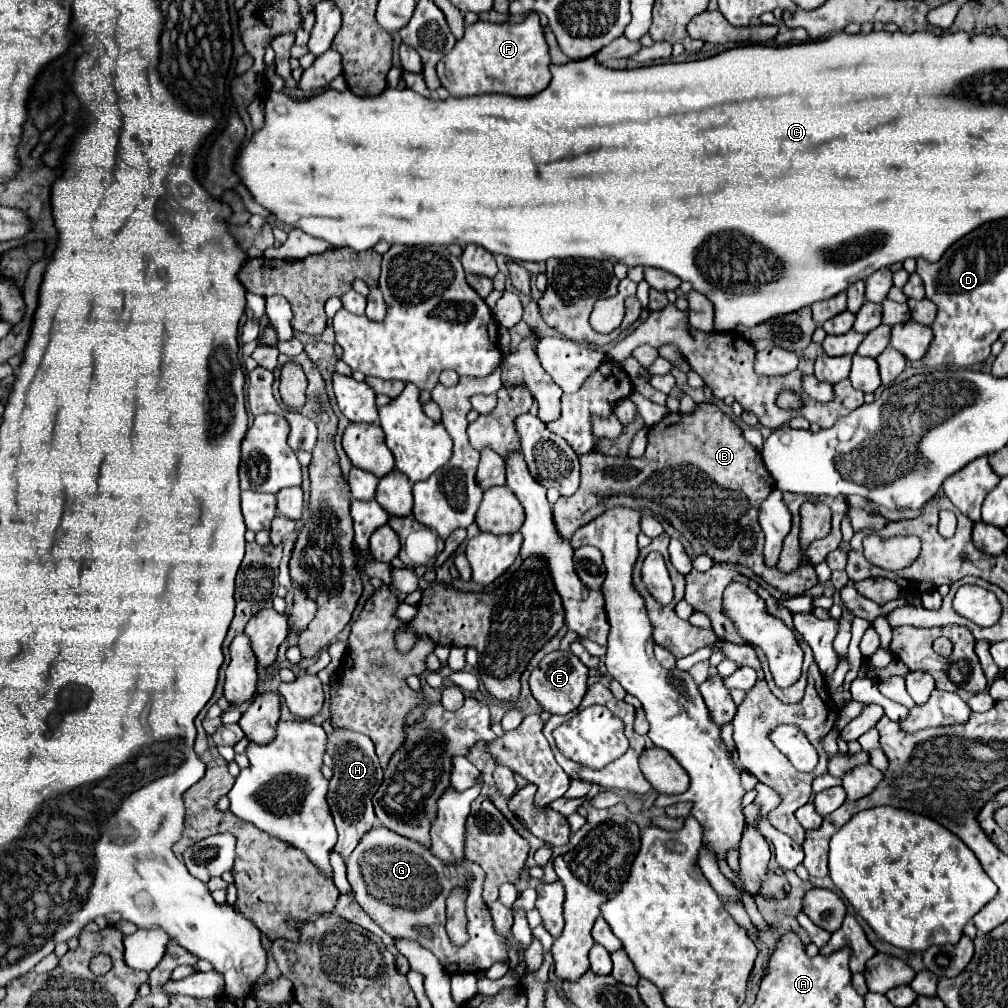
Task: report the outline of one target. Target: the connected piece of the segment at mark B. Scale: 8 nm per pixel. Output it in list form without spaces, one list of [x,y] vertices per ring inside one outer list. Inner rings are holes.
[[[712,402],[696,404],[696,410],[692,414],[678,414],[678,412],[666,414],[662,422],[650,428],[648,448],[642,458],[606,456],[602,452],[590,450],[580,456],[580,466],[582,466],[580,488],[570,498],[560,498],[552,508],[554,522],[560,528],[562,538],[572,538],[572,534],[580,526],[588,524],[596,516],[616,506],[626,506],[638,512],[646,510],[666,518],[692,544],[694,554],[706,554],[718,564],[748,566],[754,574],[758,574],[770,586],[778,588],[788,596],[800,596],[818,584],[814,564],[806,556],[802,558],[800,566],[790,574],[776,570],[776,566],[766,566],[764,532],[758,524],[758,508],[774,490],[774,480],[768,474],[764,462],[760,460],[760,452],[744,440],[742,430]]]

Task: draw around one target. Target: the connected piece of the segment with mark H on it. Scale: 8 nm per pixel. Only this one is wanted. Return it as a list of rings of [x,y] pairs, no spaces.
[[[334,730],[334,734],[328,736],[328,752],[334,756],[334,776],[330,780],[328,804],[340,834],[334,850],[340,852],[344,858],[348,858],[350,852],[362,840],[362,836],[376,824],[372,796],[382,784],[382,768],[374,752],[374,742],[358,732]]]

